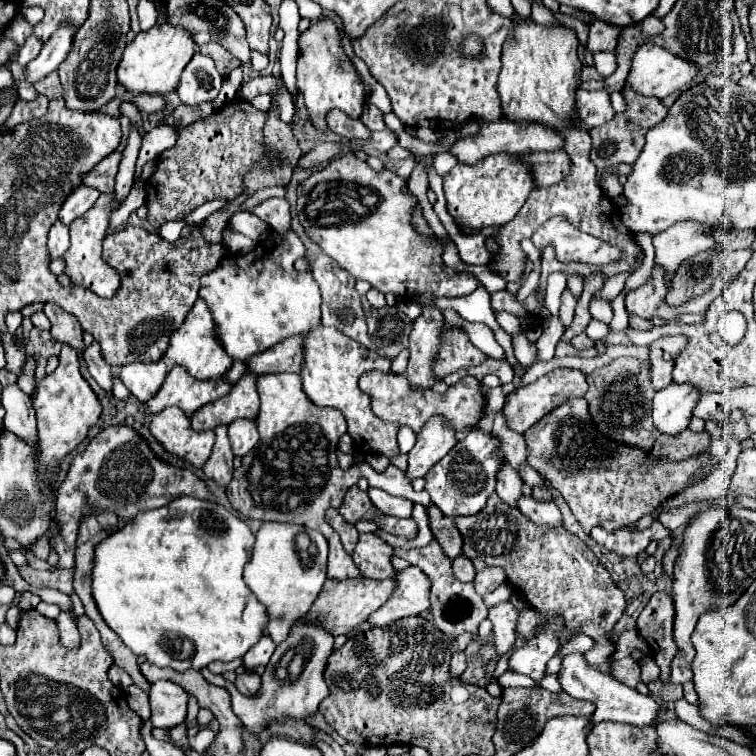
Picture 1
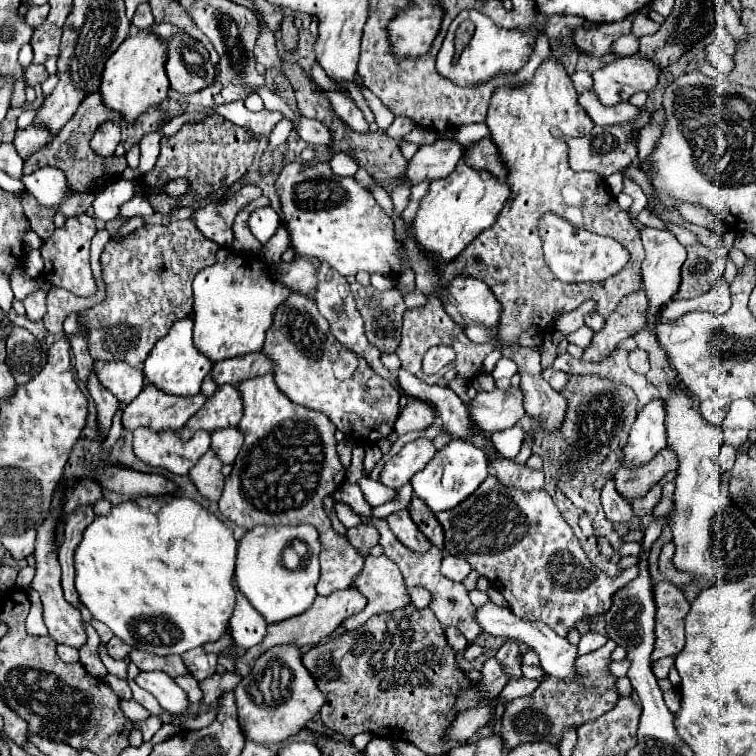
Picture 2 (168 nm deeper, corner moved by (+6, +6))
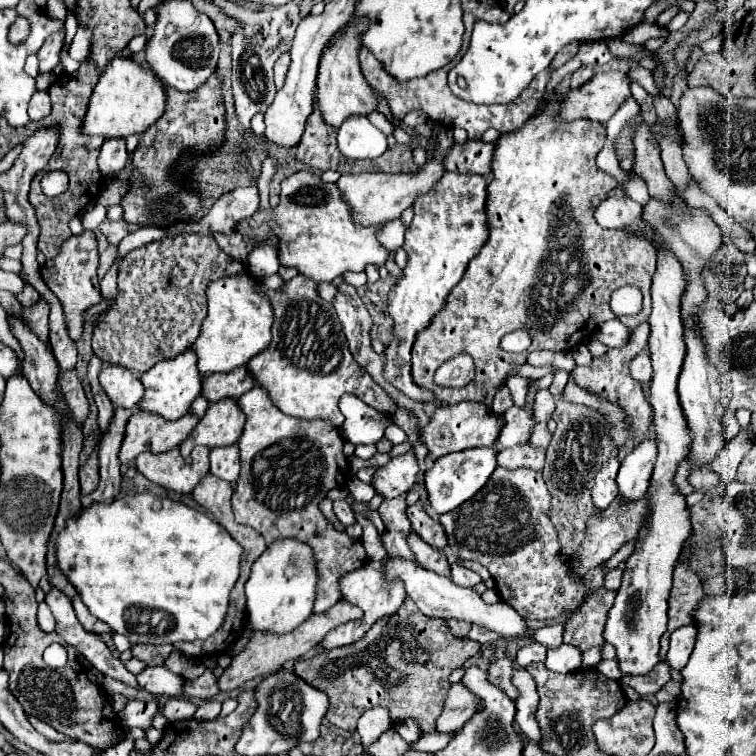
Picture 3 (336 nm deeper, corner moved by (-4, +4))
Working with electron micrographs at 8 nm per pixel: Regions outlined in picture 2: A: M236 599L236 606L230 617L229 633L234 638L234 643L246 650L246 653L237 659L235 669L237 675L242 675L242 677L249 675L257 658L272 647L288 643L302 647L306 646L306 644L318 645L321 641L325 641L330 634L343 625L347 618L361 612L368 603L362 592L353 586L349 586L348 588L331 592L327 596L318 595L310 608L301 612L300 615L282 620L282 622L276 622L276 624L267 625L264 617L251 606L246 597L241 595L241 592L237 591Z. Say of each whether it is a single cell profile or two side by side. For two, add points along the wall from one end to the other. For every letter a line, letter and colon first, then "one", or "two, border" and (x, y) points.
A: two, border (267, 625), (266, 633), (262, 639), (246, 651)

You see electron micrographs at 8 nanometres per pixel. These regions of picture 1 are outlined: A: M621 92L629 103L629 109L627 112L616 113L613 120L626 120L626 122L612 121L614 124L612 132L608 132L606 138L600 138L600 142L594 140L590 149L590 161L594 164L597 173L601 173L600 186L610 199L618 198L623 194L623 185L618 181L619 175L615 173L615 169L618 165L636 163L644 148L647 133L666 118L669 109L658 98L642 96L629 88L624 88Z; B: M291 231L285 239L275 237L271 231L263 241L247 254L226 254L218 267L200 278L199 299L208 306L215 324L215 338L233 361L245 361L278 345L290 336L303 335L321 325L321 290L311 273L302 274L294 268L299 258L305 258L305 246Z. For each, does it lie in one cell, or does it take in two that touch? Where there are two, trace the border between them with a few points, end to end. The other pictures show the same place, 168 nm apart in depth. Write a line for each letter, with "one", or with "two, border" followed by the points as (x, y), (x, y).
A: one
B: one

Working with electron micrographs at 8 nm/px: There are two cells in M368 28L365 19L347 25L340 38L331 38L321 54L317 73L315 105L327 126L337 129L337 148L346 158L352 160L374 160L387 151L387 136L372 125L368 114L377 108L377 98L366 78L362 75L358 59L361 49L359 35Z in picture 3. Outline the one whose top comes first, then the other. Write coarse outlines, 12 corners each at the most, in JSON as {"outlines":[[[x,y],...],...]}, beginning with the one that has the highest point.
{"outlines":[[[349,23],[321,54],[315,105],[327,126],[378,106],[362,75],[359,35]],[[367,117],[337,129],[337,148],[352,160],[374,160],[387,136]]]}

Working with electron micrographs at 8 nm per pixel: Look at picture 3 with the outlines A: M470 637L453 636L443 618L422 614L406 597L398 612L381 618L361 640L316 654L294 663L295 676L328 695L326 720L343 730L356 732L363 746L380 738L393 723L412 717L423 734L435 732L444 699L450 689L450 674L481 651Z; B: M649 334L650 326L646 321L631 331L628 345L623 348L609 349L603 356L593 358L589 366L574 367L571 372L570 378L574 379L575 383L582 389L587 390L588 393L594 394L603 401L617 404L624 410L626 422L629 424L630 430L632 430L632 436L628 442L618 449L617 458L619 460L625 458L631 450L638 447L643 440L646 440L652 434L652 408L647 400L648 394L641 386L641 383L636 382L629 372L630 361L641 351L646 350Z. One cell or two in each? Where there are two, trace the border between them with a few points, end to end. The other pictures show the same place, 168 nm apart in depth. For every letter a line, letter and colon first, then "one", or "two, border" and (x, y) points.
A: two, border (393, 722), (387, 709), (383, 705), (376, 705), (368, 708), (358, 718), (355, 731)
B: one

